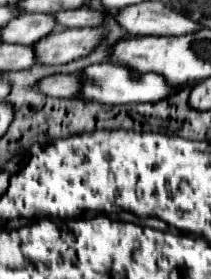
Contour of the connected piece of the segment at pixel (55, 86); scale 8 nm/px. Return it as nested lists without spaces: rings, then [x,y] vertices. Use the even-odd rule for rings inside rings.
[[[51,74],[37,82],[37,92],[59,96],[59,98],[71,98],[73,94],[79,94],[81,76],[79,74]]]

